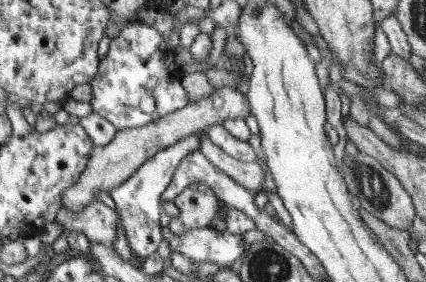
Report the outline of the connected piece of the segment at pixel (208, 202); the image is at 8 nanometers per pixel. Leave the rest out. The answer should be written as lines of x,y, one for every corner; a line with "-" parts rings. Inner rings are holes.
194,182
173,199
178,214
171,217
167,226
172,235
184,235
196,228
210,228
212,221
219,217
215,191
207,183

